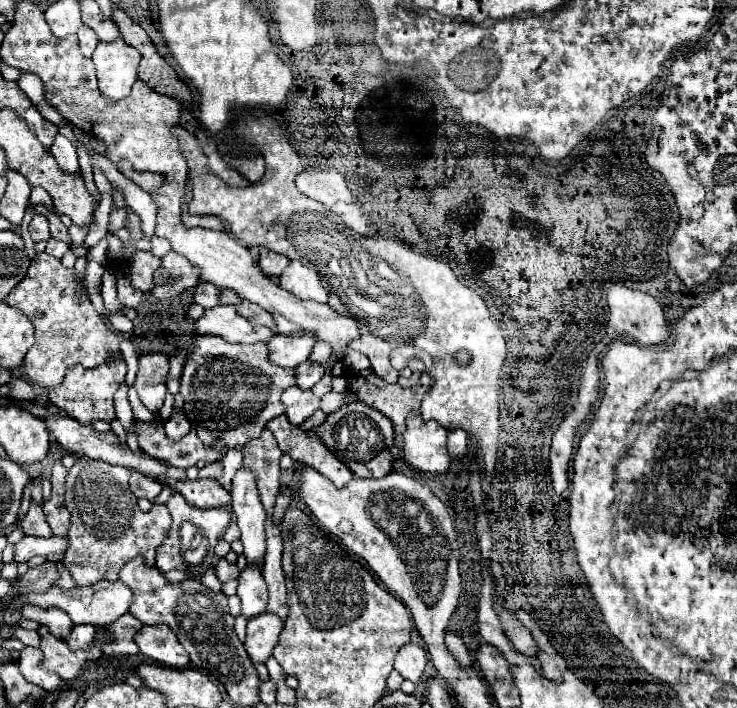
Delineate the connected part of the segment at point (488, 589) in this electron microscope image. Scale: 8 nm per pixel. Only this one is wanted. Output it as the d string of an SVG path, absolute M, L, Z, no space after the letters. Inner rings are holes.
M485 568L483 571L483 582L481 582L481 599L479 599L479 619L481 619L481 639L485 643L493 643L495 647L503 649L503 655L505 659L511 663L511 665L523 665L523 663L529 663L535 667L537 673L541 673L541 665L539 665L539 659L537 657L527 657L527 655L521 655L517 653L509 639L505 639L505 629L501 627L501 621L493 609L493 591L494 583L492 575L489 570Z

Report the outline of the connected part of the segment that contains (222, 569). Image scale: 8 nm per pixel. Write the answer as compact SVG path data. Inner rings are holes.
M219 559L219 563L217 563L217 567L215 567L215 569L217 569L217 577L219 577L219 581L221 581L221 583L229 581L231 577L235 577L235 579L237 579L237 577L239 577L239 573L241 573L237 565L233 567L233 565L231 565L231 563L227 563L225 559Z

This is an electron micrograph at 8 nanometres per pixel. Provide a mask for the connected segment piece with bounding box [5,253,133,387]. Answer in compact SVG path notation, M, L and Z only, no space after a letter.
M39 253L39 259L31 263L25 279L5 299L7 305L23 311L35 327L35 345L27 351L23 361L25 375L35 385L55 387L63 381L69 367L97 367L109 361L109 351L119 351L119 343L123 339L133 339L131 335L113 335L107 331L87 299L83 299L83 303L75 303L76 292L73 268L65 268L59 259Z

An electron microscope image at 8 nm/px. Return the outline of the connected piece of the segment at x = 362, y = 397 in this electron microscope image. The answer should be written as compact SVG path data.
M347 369L345 379L349 381L349 391L355 393L359 401L371 403L371 407L385 413L393 421L397 435L401 435L401 431L405 429L405 417L409 415L409 411L419 409L425 391L431 387L431 377L427 371L421 375L419 383L409 389L385 383L381 377L375 375L373 369Z

